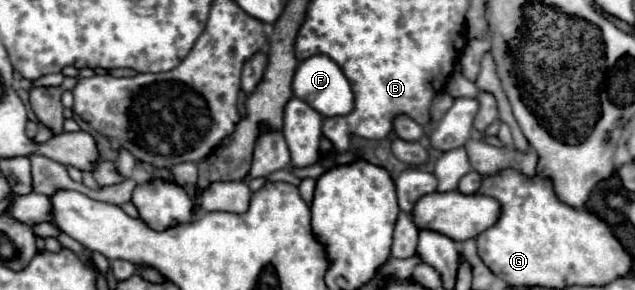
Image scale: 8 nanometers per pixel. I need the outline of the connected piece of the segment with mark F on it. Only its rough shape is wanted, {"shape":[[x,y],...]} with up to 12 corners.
{"shape":[[328,55],[296,69],[292,91],[322,117],[354,109],[350,81]]}

